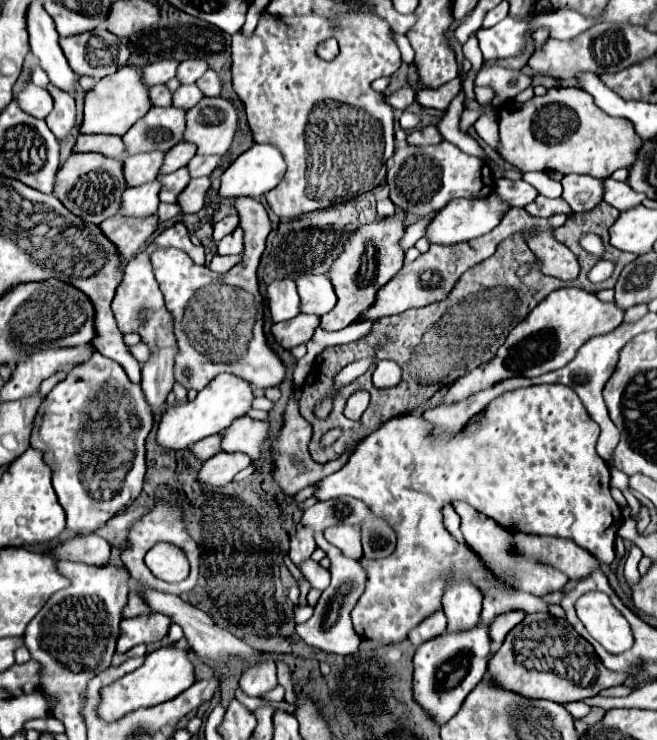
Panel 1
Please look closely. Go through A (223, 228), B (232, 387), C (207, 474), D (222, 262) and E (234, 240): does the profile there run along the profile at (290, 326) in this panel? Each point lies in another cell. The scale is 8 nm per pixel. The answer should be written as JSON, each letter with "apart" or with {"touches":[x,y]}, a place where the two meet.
{"A":"apart","B":"apart","C":"apart","D":"apart","E":"apart"}

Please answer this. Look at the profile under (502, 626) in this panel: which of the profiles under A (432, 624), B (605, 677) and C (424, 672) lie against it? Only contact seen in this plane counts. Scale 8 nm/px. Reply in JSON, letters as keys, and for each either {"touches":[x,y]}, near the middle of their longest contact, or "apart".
{"A":"apart","B":{"touches":[507,634]},"C":{"touches":[490,640]}}

